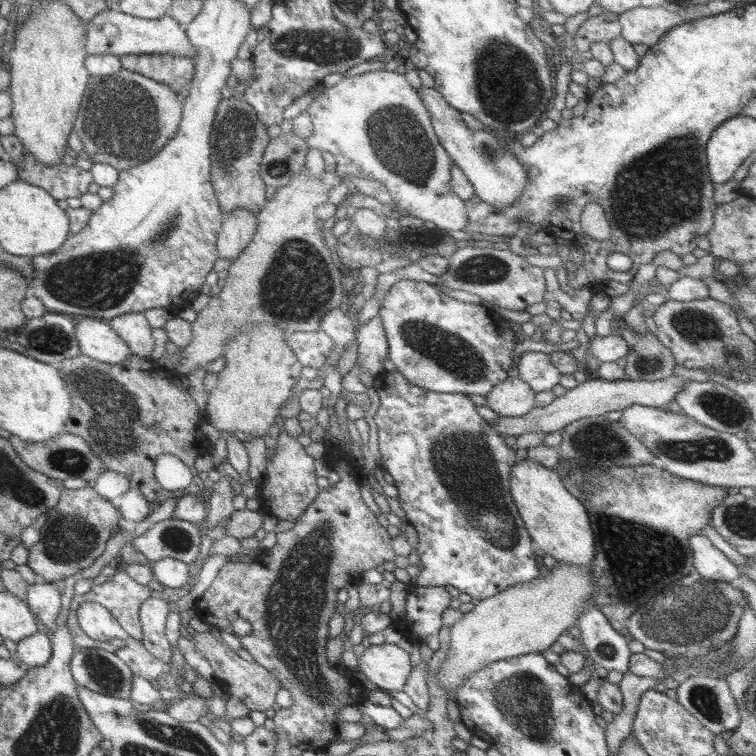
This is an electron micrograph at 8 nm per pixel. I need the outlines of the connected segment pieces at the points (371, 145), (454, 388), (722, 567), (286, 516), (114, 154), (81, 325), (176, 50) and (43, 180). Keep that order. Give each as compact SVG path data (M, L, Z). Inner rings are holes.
M384 69L364 72L344 78L331 88L325 88L307 109L312 118L312 135L306 139L309 149L329 152L336 162L335 173L358 178L373 178L390 192L394 203L422 222L432 222L442 232L463 231L468 224L465 202L451 192L452 160L439 144L433 132L431 117L419 92L412 88L404 75Z
M402 279L396 282L388 292L386 292L384 300L382 300L380 305L379 315L387 338L388 358L396 367L396 371L404 376L410 384L418 388L444 394L479 394L485 397L497 384L509 378L508 370L510 370L510 367L513 367L513 360L515 359L513 354L514 348L516 344L525 337L524 334L520 332L517 324L512 323L510 320L506 320L504 317L498 315L498 313L484 307L484 305L476 305L474 303L466 303L458 301L457 299L452 299L430 283L410 279Z
M703 534L694 535L689 538L689 542L693 555L693 571L696 574L700 574L704 580L716 580L738 588L738 580L742 575L739 568L721 550L716 549L708 537Z
M281 431L277 438L277 447L274 456L267 461L267 467L263 472L263 478L259 482L259 499L266 510L270 511L279 520L295 521L304 514L304 511L314 502L321 490L317 485L316 468L317 461L306 453L304 446L288 433Z
M124 68L111 76L91 77L83 95L74 132L83 141L84 151L94 162L111 164L119 171L150 160L176 136L182 122L183 97L170 87Z
M85 318L75 325L75 337L83 356L108 364L120 364L132 355L128 345L107 321Z
M115 7L104 12L99 12L92 20L86 23L86 40L84 48L87 56L112 56L169 54L179 57L187 56L195 60L195 52L188 40L185 31L180 29L180 24L171 16L164 15L156 20L143 19L127 15Z
M24 150L21 157L15 157L17 178L28 181L30 184L43 188L56 201L67 198L80 198L88 193L88 186L93 182L92 173L82 169L79 164L58 166L44 166L36 162L28 151Z

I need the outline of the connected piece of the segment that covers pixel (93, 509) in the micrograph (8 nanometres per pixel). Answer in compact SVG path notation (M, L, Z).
M92 487L64 489L59 501L46 512L46 521L40 528L40 540L28 550L27 565L39 580L62 582L89 568L105 551L112 530L118 528L121 532L124 525L113 501L101 497Z

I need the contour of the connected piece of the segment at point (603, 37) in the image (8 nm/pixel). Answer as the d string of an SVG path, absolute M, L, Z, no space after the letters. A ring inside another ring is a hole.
M603 12L600 15L589 17L580 25L574 34L577 52L586 52L595 42L614 40L621 34L621 24L616 14Z

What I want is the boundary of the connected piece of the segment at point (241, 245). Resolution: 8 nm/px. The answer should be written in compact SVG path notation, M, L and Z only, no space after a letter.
M236 208L225 216L216 250L219 258L233 261L252 240L256 232L256 214L246 208Z

